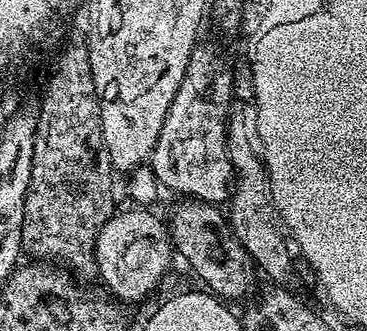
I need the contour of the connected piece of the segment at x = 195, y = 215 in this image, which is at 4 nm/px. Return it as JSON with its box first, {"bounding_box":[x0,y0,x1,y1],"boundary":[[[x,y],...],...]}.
{"bounding_box":[167,202,258,302],"boundary":[[[181,202],[181,205],[173,212],[173,217],[167,220],[169,237],[172,240],[172,247],[176,255],[182,256],[189,263],[189,268],[202,280],[204,287],[212,295],[225,302],[241,300],[245,296],[245,291],[257,280],[258,269],[254,260],[249,256],[247,250],[240,244],[239,238],[233,233],[229,217],[216,204],[203,204],[200,202]]]}

